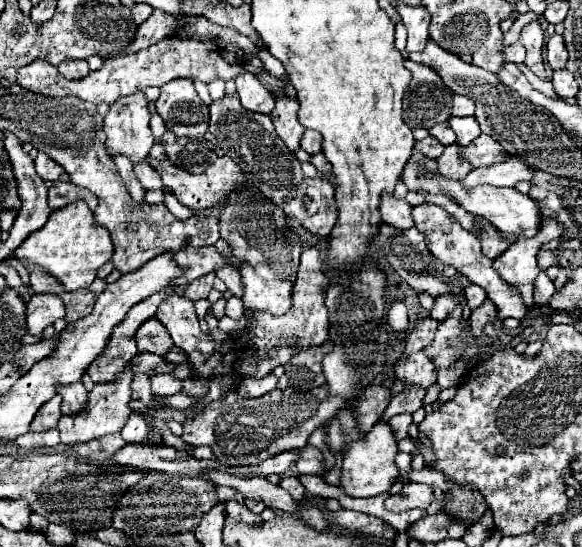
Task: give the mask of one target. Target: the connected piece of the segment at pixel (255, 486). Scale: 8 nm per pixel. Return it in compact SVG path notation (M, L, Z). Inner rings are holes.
M202 470L200 476L210 478L218 486L228 486L238 490L244 498L252 498L258 502L264 502L268 508L284 510L284 512L296 512L298 504L292 500L292 496L282 490L280 486L268 482L266 476L252 476L252 478L240 478L222 470Z

